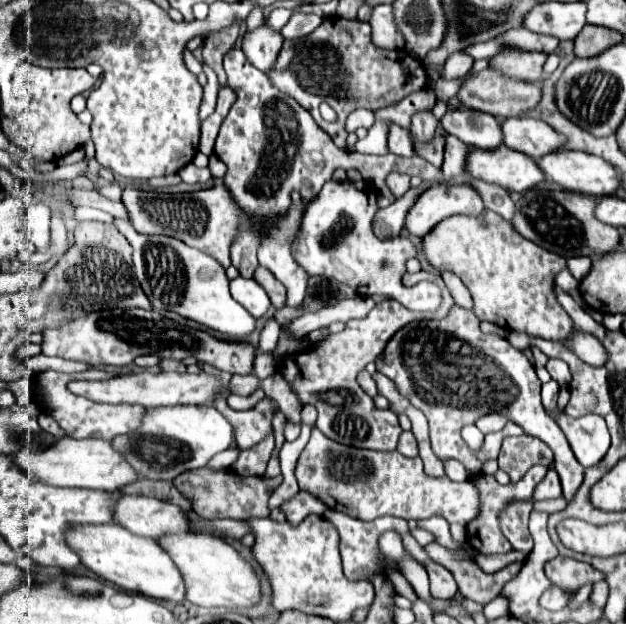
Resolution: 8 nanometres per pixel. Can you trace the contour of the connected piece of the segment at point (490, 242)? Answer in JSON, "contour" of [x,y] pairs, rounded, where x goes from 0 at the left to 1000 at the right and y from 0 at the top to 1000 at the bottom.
{"contour":[[[775,335],[768,345],[720,345],[720,351],[698,357],[698,364],[692,364],[692,370],[685,370],[685,377],[676,377],[673,393],[676,393],[673,402],[679,405],[679,415],[685,418],[685,425],[692,431],[698,431],[701,438],[720,434],[746,457],[746,463],[756,476],[756,502],[765,508],[765,514],[781,514],[804,527],[835,530],[842,537],[877,543],[877,546],[909,543],[915,563],[935,582],[944,582],[950,588],[966,582],[970,566],[960,556],[960,550],[947,537],[928,537],[928,534],[915,537],[915,514],[903,502],[896,486],[890,486],[887,441],[906,428],[906,415],[839,383],[800,345],[794,345],[781,335]]]}

